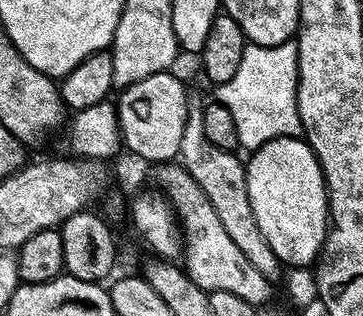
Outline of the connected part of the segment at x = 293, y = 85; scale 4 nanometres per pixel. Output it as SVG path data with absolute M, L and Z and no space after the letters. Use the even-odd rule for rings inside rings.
M293 42L283 47L247 46L240 73L217 91L217 102L223 103L236 120L243 152L253 153L274 139L296 139L303 134L298 112L298 49Z

